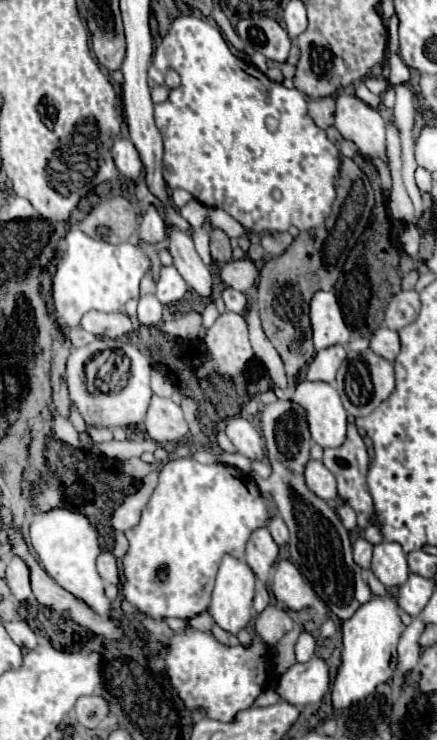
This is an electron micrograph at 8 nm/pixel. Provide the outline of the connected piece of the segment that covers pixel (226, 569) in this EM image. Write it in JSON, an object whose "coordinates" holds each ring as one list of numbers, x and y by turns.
{"coordinates":[[225,555,217,573,213,599,211,599,211,617,213,621,227,633,237,635,241,629,245,629,251,621,251,609,253,609,253,591,255,591,255,573,245,561,237,561,235,557]]}

